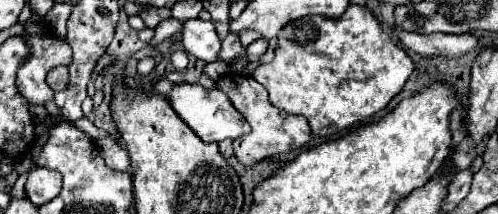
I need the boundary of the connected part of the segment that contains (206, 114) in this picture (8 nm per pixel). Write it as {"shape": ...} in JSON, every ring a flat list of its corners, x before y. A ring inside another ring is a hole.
{"shape":[[177,84,167,94,173,110,181,116,181,120,187,122,187,126,205,142,221,142,225,138,239,138,249,132,247,120,237,112,237,108,231,104,231,100,221,90,207,90,199,84]]}

